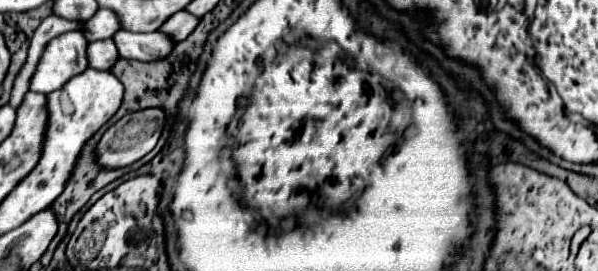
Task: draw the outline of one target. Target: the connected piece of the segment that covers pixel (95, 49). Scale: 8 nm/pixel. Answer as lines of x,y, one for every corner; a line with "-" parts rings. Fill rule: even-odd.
113,39
89,43
87,59
89,59
89,67
93,67
93,69
101,69
101,71
111,69
115,65
115,61
119,59
119,53
117,53

